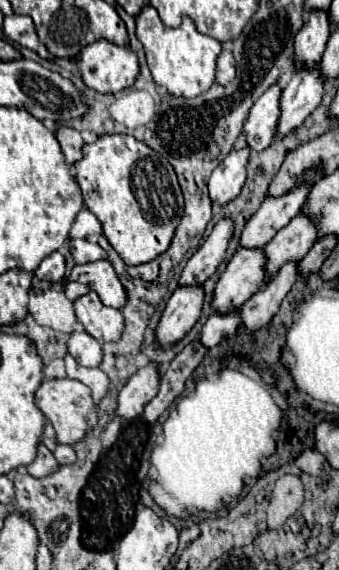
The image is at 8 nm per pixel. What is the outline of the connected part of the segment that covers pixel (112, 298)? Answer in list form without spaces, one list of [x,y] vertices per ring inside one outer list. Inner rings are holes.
[[[91,261],[89,265],[75,265],[69,279],[89,285],[89,289],[99,295],[103,305],[121,309],[127,301],[127,293],[109,261]]]

